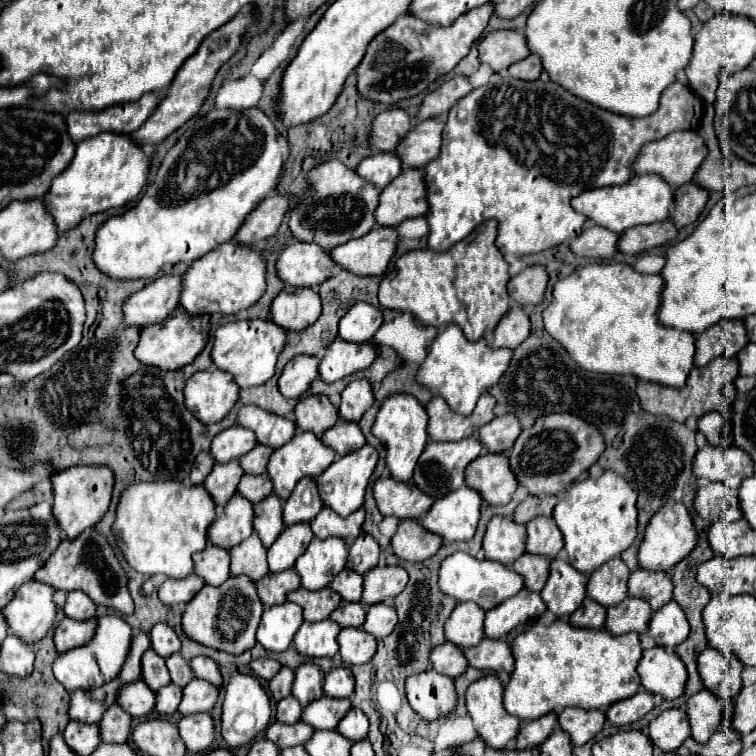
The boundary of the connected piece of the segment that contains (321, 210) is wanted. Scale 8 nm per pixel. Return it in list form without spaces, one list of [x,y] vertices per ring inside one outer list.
[[[328,160],[312,170],[312,186],[316,190],[314,196],[302,196],[292,204],[290,210],[290,230],[296,240],[316,242],[324,250],[334,250],[336,246],[360,238],[368,230],[376,226],[374,212],[378,208],[380,190],[360,178],[354,170],[348,170],[342,162]]]

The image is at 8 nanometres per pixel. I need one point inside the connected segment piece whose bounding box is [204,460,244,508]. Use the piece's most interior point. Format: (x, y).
(222, 482)

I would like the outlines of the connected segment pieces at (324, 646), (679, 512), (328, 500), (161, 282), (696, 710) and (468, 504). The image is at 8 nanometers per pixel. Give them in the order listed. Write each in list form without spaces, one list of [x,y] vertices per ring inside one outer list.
[[[326,618],[320,622],[304,622],[296,632],[296,650],[304,656],[334,656],[338,654],[340,624]]]
[[[668,502],[648,522],[644,540],[638,550],[638,560],[640,560],[640,566],[644,566],[648,570],[668,572],[674,564],[684,560],[696,548],[696,544],[698,544],[698,530],[694,526],[690,512],[686,510],[686,506],[682,502]]]
[[[370,444],[334,460],[332,466],[324,474],[318,476],[318,490],[320,490],[320,496],[322,496],[324,504],[330,506],[340,516],[350,516],[352,512],[356,512],[364,504],[366,486],[368,486],[370,476],[374,474],[376,464],[378,464],[378,450]]]
[[[164,274],[124,302],[124,320],[138,326],[162,322],[176,308],[180,294],[182,276]]]
[[[702,688],[698,694],[694,694],[686,702],[686,712],[692,726],[692,738],[700,744],[708,742],[710,736],[720,730],[722,726],[722,714],[728,706],[726,700],[720,700],[710,690]]]
[[[462,486],[460,490],[454,490],[444,498],[436,500],[432,508],[426,512],[424,520],[420,518],[420,522],[426,530],[442,536],[446,542],[470,540],[480,520],[480,508],[480,492]]]

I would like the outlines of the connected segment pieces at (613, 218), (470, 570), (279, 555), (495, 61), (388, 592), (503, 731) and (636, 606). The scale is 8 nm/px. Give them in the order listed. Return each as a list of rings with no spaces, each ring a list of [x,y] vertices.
[[[636,174],[626,184],[586,190],[572,200],[574,210],[588,216],[596,224],[610,228],[616,234],[622,234],[624,230],[628,230],[632,226],[662,222],[670,216],[672,206],[674,206],[672,188],[662,178],[658,178],[656,174]]]
[[[456,552],[456,554],[448,556],[442,562],[438,576],[440,576],[438,586],[444,594],[454,596],[458,602],[472,600],[472,602],[480,604],[484,610],[498,606],[500,602],[512,598],[514,594],[518,594],[524,588],[524,578],[518,572],[514,572],[512,566],[492,562],[492,560],[476,560],[474,556],[470,556],[466,552]]]
[[[294,524],[286,526],[282,534],[276,538],[276,542],[268,548],[268,566],[272,572],[282,572],[286,568],[292,568],[296,558],[304,554],[312,540],[310,524]]]
[[[496,30],[488,32],[478,44],[480,62],[490,64],[494,72],[506,70],[512,62],[524,60],[530,54],[524,34],[516,30]]]
[[[376,566],[364,576],[362,600],[366,606],[396,598],[408,584],[408,572],[402,566]]]
[[[496,674],[484,676],[484,678],[470,684],[470,688],[466,692],[466,708],[468,708],[468,714],[474,720],[474,726],[480,734],[480,738],[488,746],[508,748],[508,746],[514,744],[518,728],[520,728],[520,718],[514,718],[512,714],[506,712],[506,708],[504,708],[504,684],[500,682],[500,678]]]
[[[628,596],[624,602],[608,608],[606,630],[614,636],[648,630],[652,608],[642,598]]]

